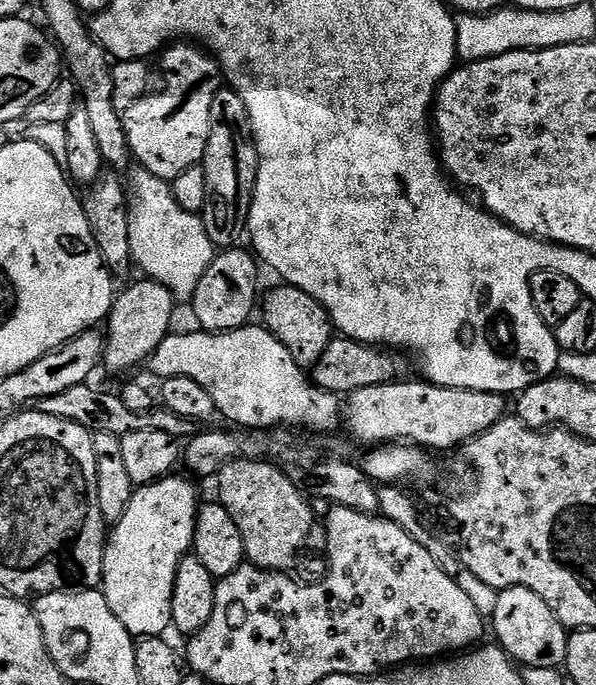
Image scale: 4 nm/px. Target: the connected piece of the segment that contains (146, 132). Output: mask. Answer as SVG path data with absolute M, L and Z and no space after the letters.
M192 42L173 43L163 49L160 58L168 85L161 92L149 91L147 96L123 109L122 115L135 163L170 182L204 159L212 129L214 98L222 87L222 73L216 57Z

